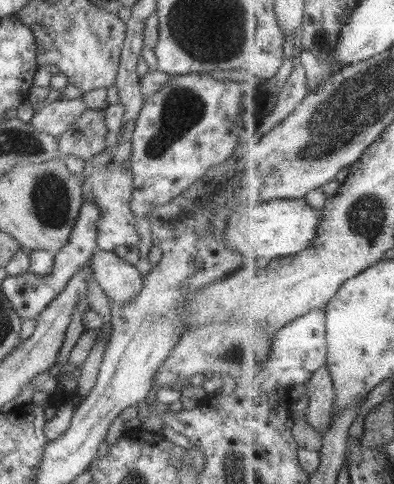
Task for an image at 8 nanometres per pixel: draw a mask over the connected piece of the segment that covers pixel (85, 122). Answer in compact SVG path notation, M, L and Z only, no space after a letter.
M85 109L79 118L58 140L57 160L64 162L64 156L73 154L81 160L89 160L106 147L108 130L104 123L106 109Z

